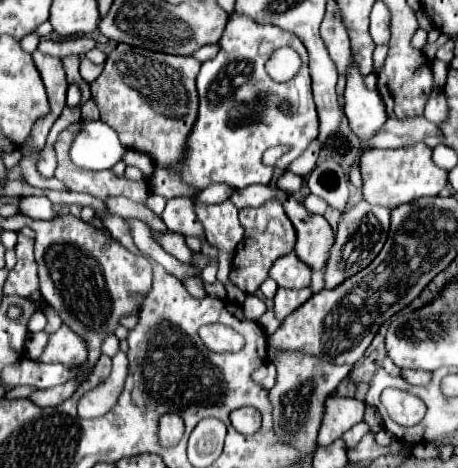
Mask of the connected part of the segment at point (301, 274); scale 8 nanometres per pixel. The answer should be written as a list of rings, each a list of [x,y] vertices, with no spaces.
[[[294,251],[282,255],[280,259],[274,261],[270,267],[270,277],[280,285],[280,287],[292,287],[292,289],[302,289],[310,285],[312,271],[306,263],[298,259]]]

